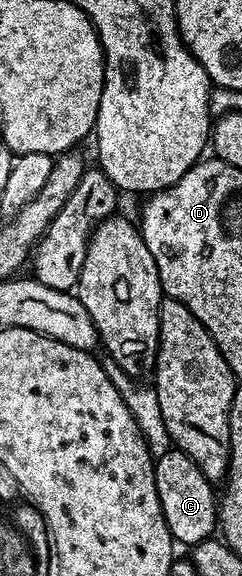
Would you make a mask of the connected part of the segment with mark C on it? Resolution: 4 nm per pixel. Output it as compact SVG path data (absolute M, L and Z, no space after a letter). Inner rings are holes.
M178 450L166 452L155 460L155 481L157 498L161 502L172 541L176 545L194 546L212 539L217 528L217 492L211 489L214 488L212 481L201 474L197 462Z

